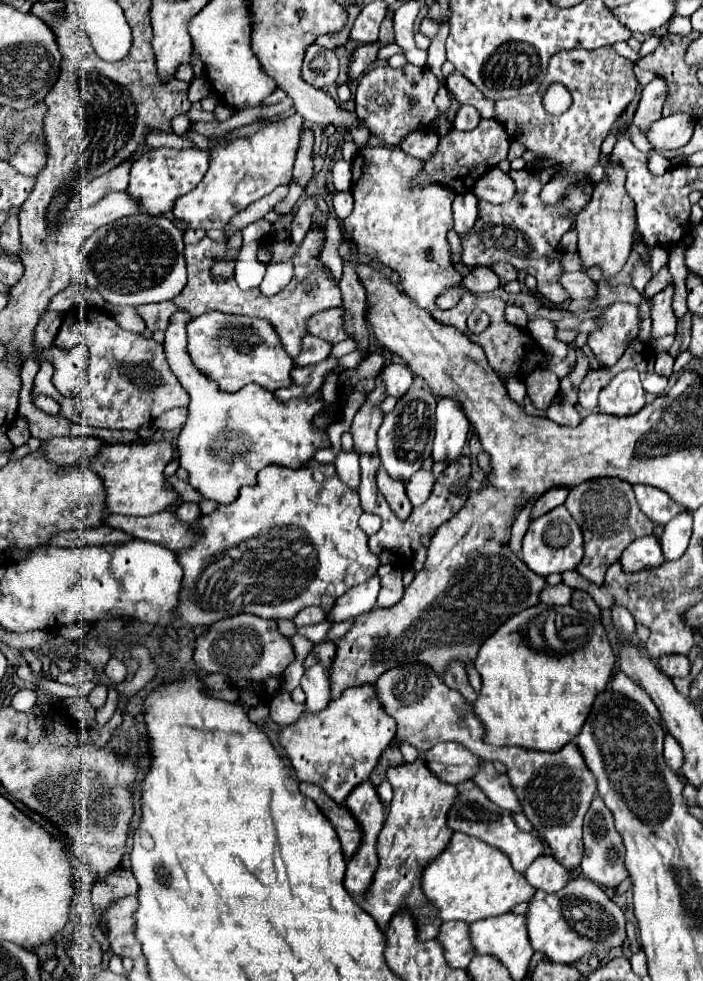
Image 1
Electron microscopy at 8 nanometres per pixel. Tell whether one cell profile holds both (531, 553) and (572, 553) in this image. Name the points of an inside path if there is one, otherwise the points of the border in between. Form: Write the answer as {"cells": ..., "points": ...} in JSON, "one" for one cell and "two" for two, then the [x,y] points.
{"cells":"one","points":[[551,568],[566,562]]}

